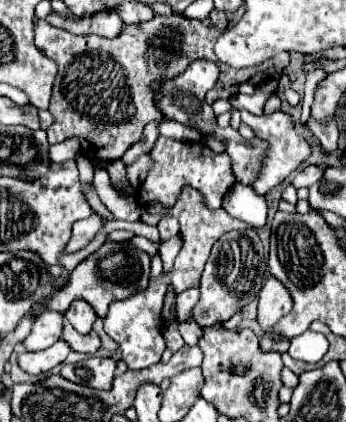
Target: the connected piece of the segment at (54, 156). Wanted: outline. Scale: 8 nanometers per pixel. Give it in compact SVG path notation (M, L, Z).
M75 139L51 145L47 149L47 157L49 157L51 163L61 163L61 161L67 161L67 159L75 159L77 155L81 155L81 147L79 147L79 141L75 141Z

